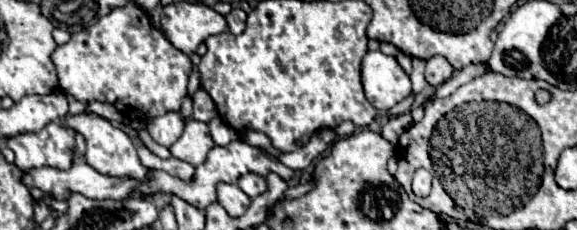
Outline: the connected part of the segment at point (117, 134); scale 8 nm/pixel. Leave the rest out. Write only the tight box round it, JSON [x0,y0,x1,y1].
[62,111,148,181]

